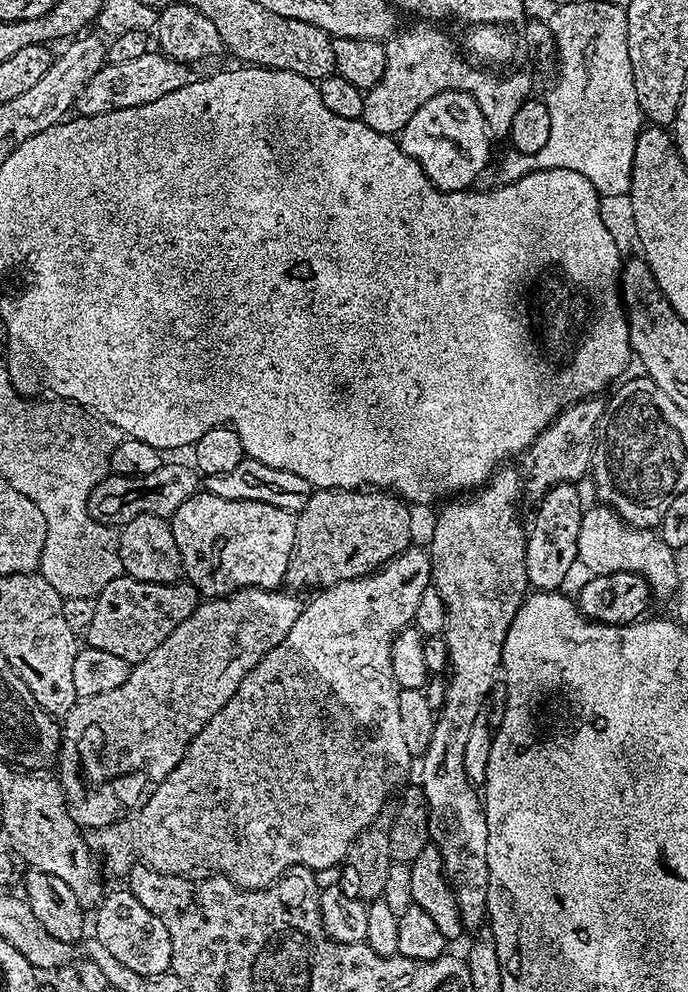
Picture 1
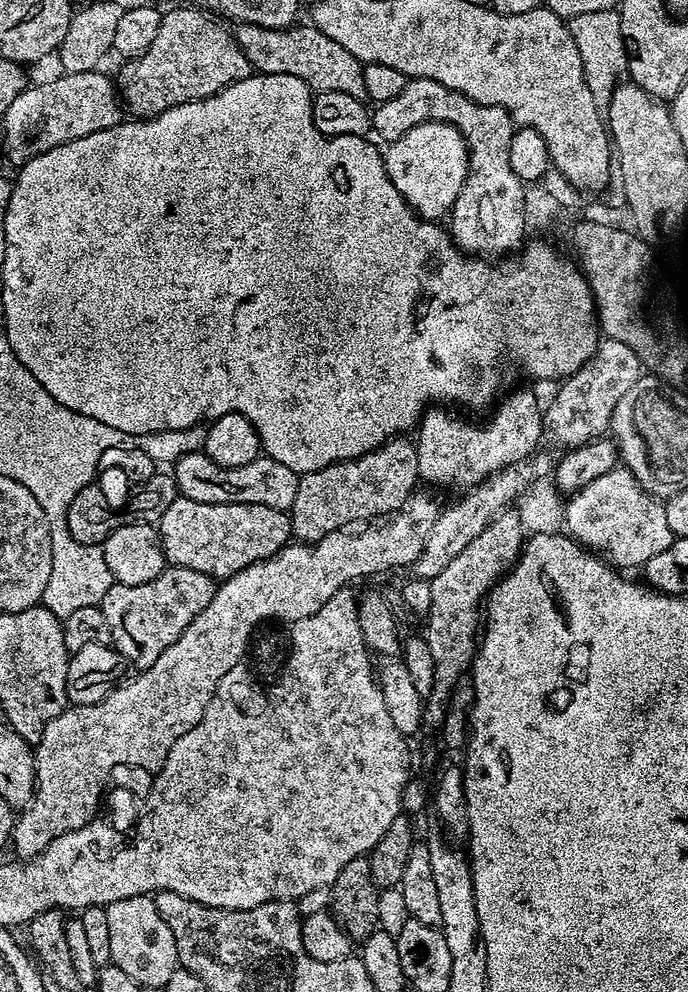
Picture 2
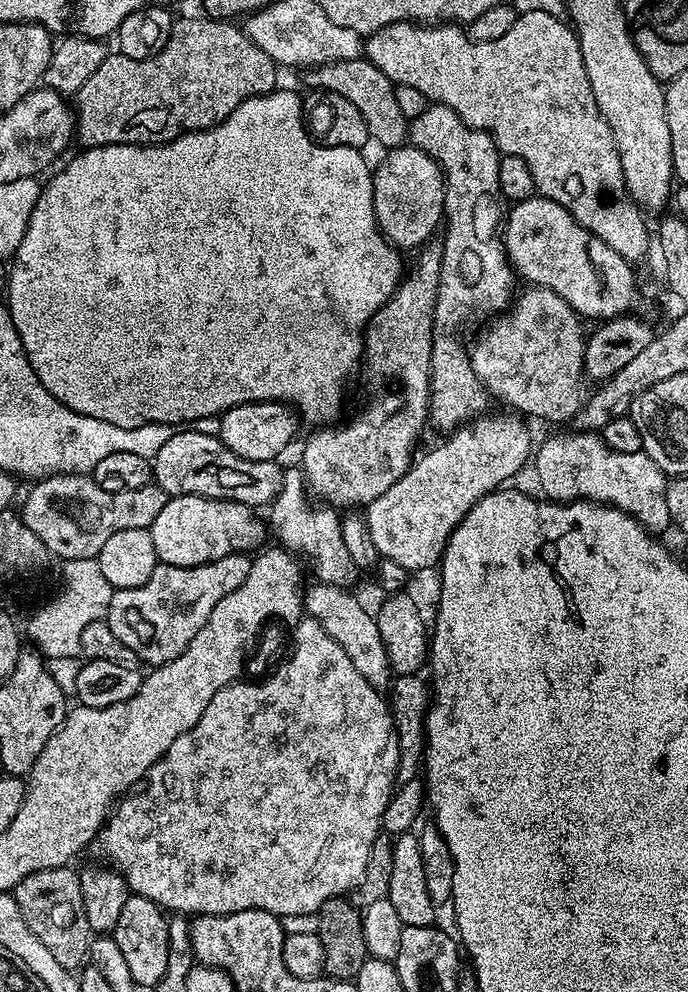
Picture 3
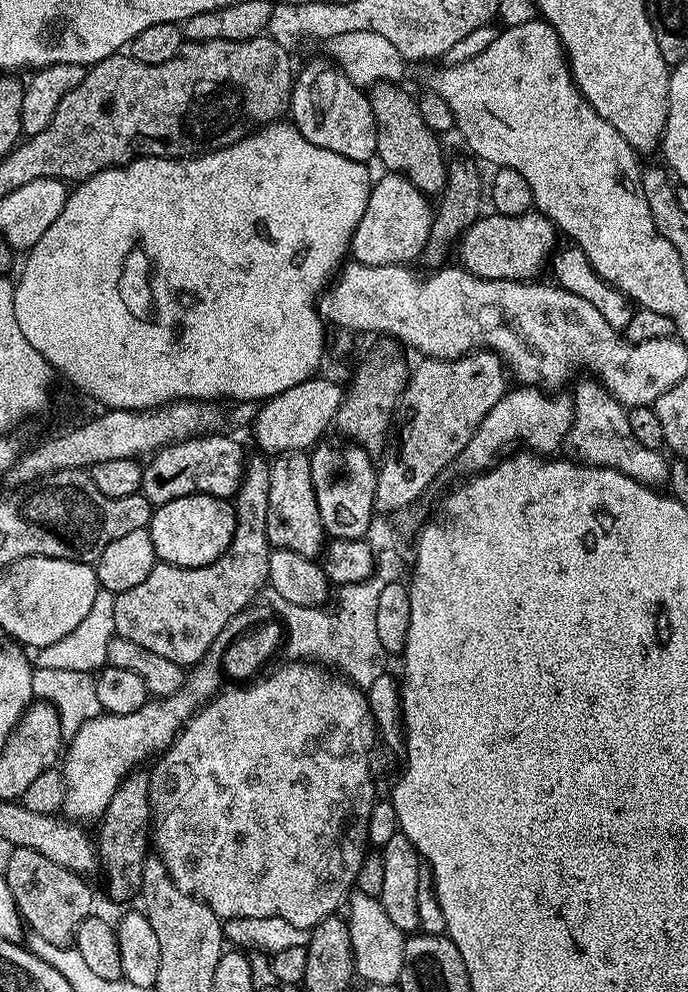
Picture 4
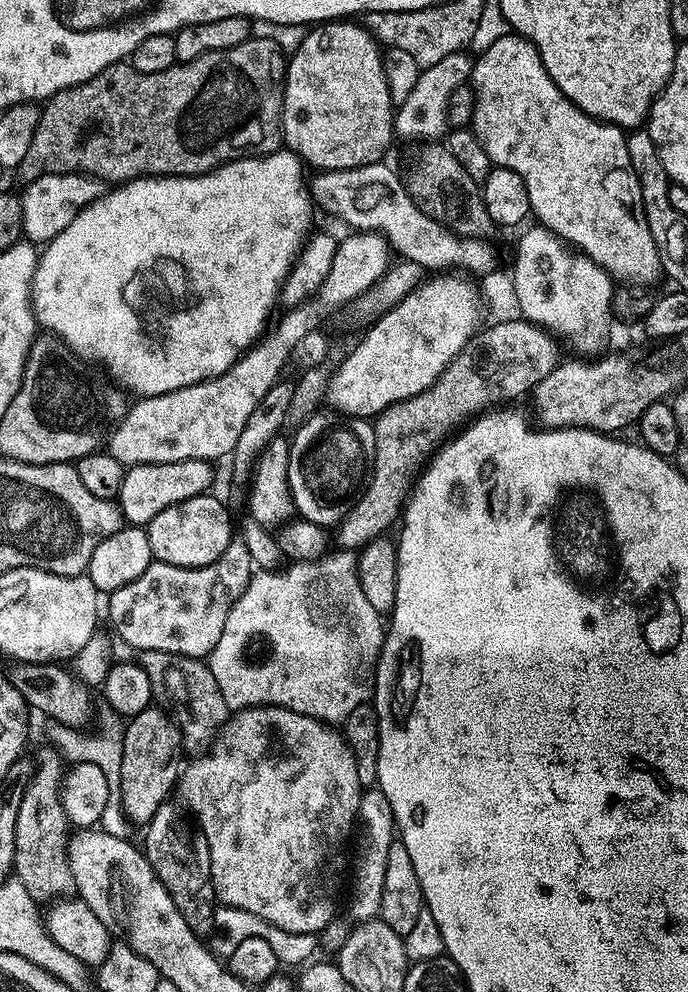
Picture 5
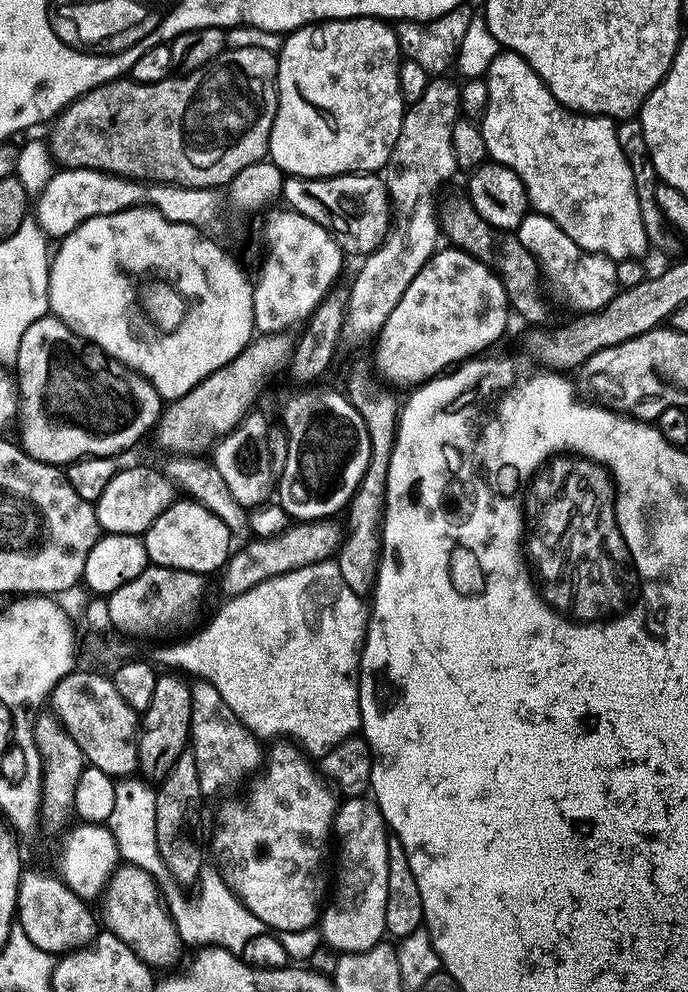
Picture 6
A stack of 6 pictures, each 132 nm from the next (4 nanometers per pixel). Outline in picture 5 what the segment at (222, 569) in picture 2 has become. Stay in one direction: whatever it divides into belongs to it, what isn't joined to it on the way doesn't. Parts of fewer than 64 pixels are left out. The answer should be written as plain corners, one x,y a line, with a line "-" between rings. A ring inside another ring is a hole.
213,494
186,498
174,506
166,506
148,525
153,560
161,560
179,568
201,568
214,562
234,538
232,516
228,508

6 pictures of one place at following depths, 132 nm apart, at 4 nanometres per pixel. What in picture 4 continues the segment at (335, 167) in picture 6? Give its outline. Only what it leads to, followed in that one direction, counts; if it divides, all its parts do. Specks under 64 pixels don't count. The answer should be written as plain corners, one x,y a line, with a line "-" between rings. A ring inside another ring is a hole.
323,59
310,61
301,72
299,69
292,85
291,123
296,125
302,138
306,138
314,146
322,146
322,150
334,150
334,154
342,154
342,158
371,161
376,156
376,119
368,101
368,92
352,82
331,59

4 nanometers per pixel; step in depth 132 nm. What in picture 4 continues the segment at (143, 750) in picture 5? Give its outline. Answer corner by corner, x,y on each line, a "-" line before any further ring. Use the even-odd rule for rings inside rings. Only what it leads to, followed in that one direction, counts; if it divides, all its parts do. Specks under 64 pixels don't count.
134,770
114,790
110,806
106,806
98,821
98,864
108,871
108,892
116,900
124,900
135,893
140,886
142,866
150,855
150,829
152,826
152,807
150,806
149,773

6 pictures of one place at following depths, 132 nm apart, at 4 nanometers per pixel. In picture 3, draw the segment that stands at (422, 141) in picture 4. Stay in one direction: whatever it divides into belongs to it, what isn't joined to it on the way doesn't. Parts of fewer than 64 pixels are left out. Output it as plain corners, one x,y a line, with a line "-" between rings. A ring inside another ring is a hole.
367,58
346,61
330,61
328,64
317,64
307,74
309,89
322,92
333,92
349,100
362,114
368,127
369,137
373,141
385,144
385,149
399,148
408,140
409,120
402,114
402,106
398,106
396,85
378,66
374,66

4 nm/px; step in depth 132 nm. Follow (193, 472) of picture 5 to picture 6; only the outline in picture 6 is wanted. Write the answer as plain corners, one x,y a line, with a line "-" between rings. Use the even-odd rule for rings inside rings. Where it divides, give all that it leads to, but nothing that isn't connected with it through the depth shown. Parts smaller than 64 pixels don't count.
121,467
110,478
106,490
94,502
96,517
101,529
105,533
130,534
140,536
166,510
172,505
174,499
174,486
161,471
152,468
124,468

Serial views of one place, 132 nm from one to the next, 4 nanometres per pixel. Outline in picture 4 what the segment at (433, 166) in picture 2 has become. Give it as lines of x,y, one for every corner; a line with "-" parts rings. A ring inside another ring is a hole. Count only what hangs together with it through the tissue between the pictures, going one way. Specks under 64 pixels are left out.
384,174
380,181
371,185
366,214
354,230
350,256
355,263
368,268
390,266
391,264
411,265
412,260
421,259
432,229
433,205
428,205
429,197
399,174

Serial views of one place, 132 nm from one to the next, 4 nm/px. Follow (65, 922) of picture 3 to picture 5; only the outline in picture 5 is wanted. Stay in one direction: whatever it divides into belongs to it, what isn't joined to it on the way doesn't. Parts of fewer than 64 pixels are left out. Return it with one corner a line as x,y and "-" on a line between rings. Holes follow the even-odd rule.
45,746
40,753
35,753
36,773
30,783
24,785
22,806
18,806
18,826
14,826
14,876
29,891
30,898
37,902
56,902
73,895
76,883
70,874
68,861
68,838
70,825
68,815
60,801
60,785
64,783
66,761
52,746

